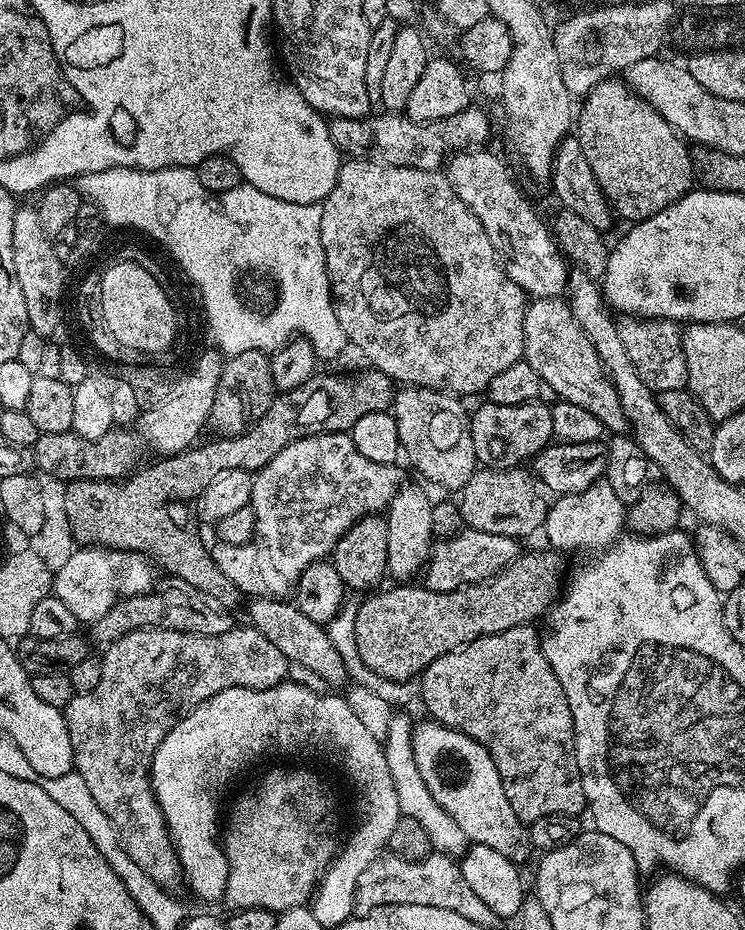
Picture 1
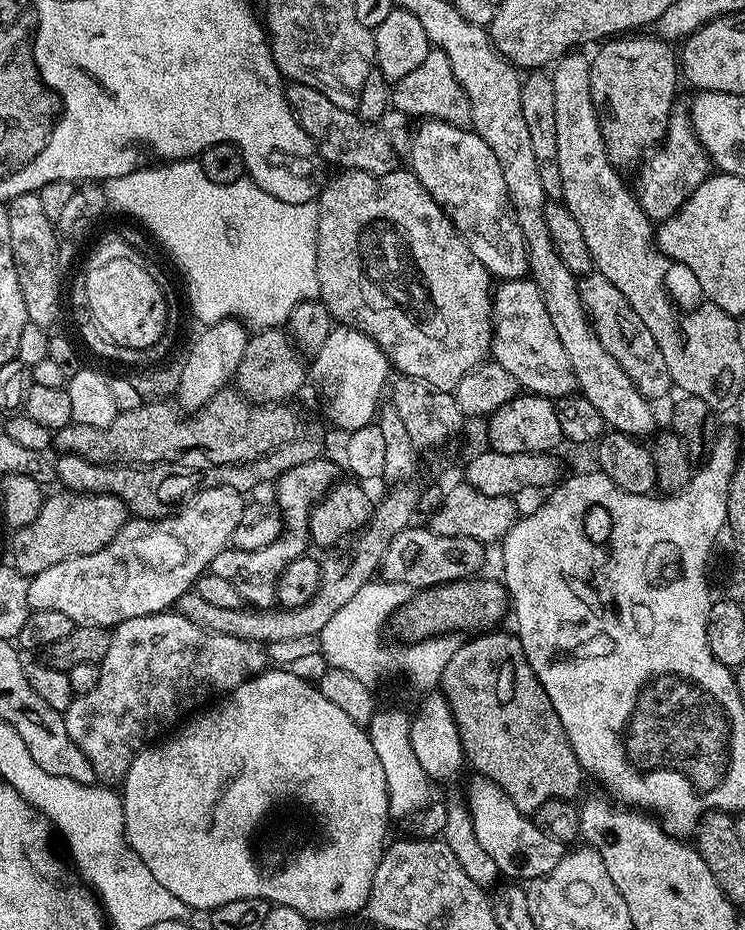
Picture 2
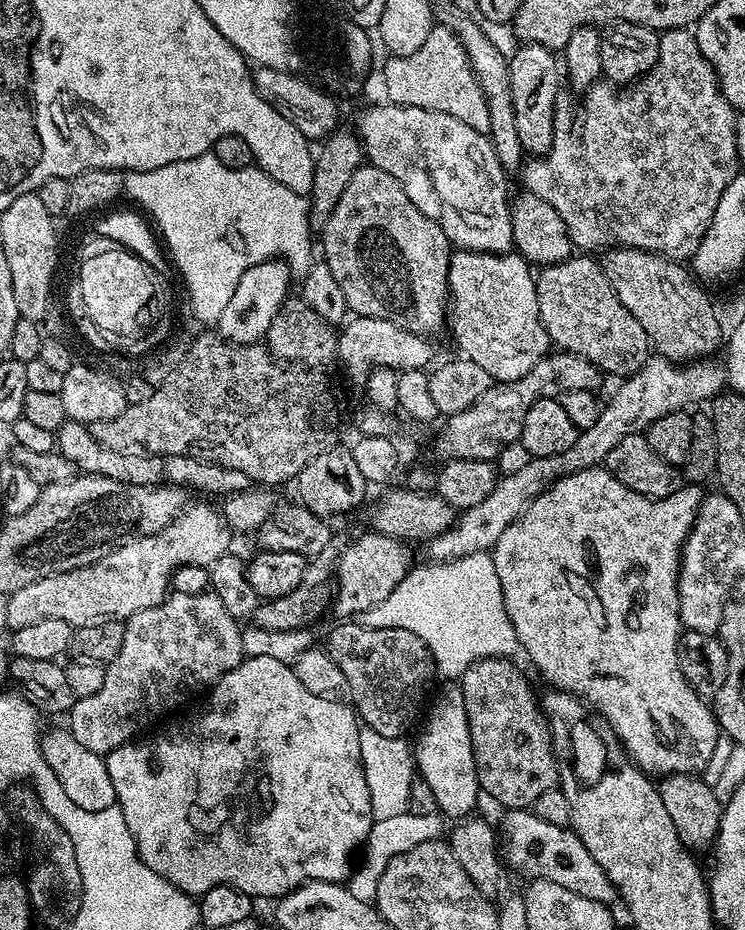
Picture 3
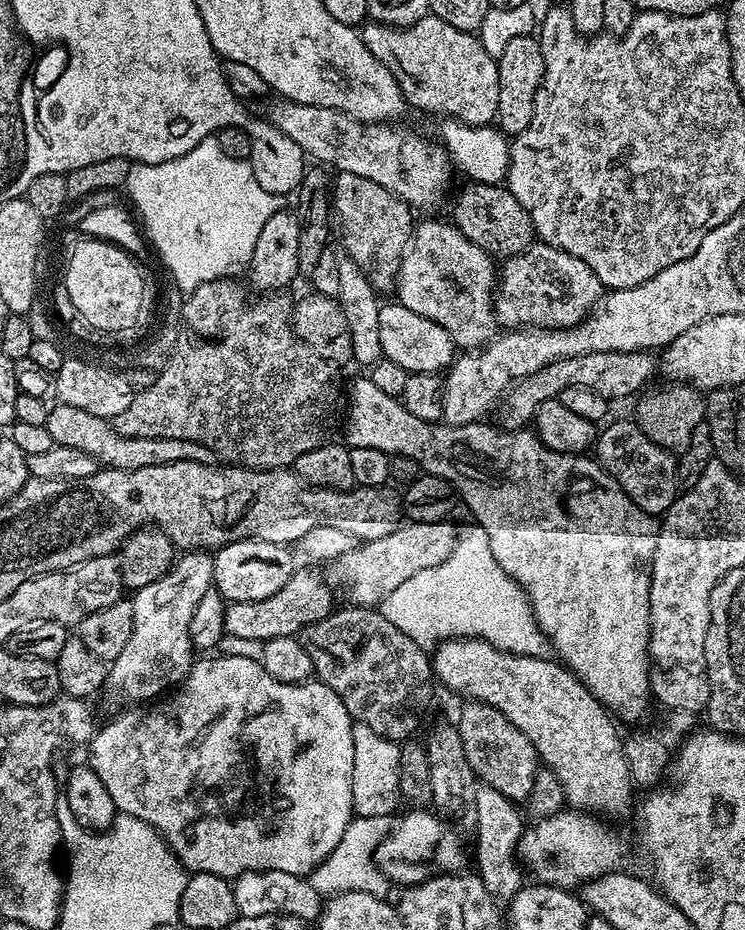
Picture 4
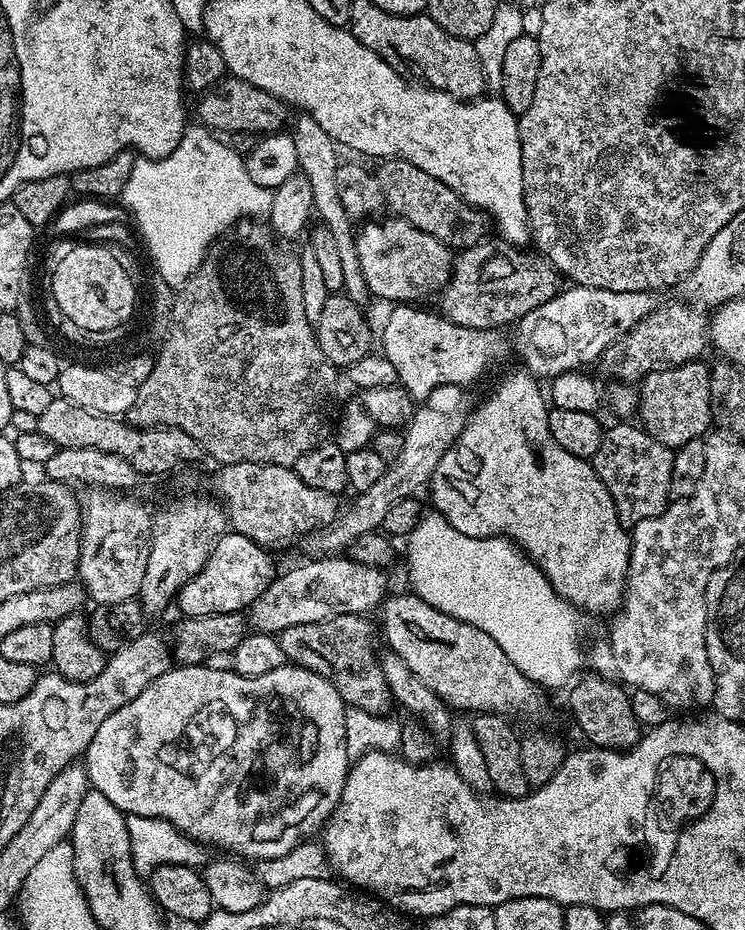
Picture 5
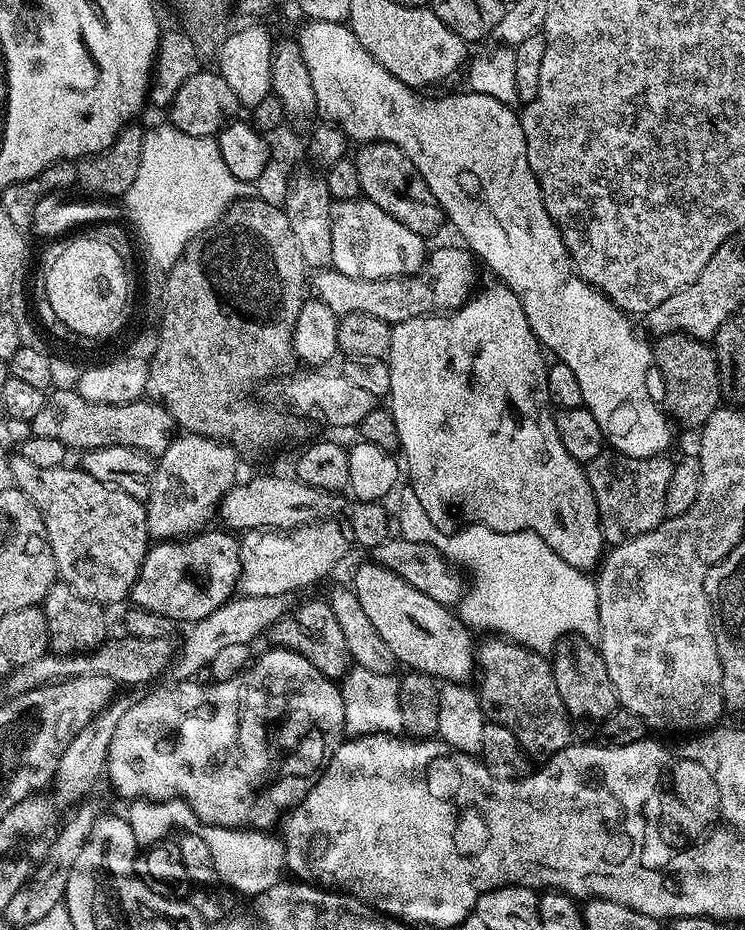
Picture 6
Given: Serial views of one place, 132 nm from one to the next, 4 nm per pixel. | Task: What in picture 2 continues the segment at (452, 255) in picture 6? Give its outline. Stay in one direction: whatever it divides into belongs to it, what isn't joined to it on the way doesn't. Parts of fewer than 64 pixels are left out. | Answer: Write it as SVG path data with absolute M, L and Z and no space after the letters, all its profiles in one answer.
M591 271L579 281L580 301L588 312L588 319L592 322L592 329L598 334L598 342L610 350L614 362L626 370L630 382L638 386L638 390L650 402L657 402L668 391L673 391L672 375L666 370L666 358L662 358L662 350L658 342L654 342L654 334L646 330L646 322L634 314L634 310L626 302L622 290L610 282L598 271Z

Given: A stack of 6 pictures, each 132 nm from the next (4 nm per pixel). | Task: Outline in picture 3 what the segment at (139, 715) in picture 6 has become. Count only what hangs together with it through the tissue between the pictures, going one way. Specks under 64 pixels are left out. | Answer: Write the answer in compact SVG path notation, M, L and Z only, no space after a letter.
M249 655L238 666L234 666L234 670L222 674L222 678L212 685L210 695L208 709L201 716L186 721L181 728L174 729L169 736L156 736L141 744L129 742L107 753L108 773L110 782L114 782L116 803L122 810L122 818L126 818L126 826L130 826L130 834L142 862L150 866L154 874L166 878L166 882L193 898L203 896L206 890L219 884L237 888L253 898L279 898L308 880L331 884L347 881L354 868L352 855L361 851L374 823L370 810L370 790L366 790L366 778L362 770L362 750L358 746L361 725L355 711L340 700L318 698L318 694L310 694L310 690L298 682L295 667L291 663L283 664L276 656Z

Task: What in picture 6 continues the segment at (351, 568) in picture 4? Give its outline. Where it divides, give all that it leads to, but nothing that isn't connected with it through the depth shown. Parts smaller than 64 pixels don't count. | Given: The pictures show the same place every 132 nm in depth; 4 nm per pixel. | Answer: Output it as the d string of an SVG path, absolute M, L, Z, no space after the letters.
M239 595L237 598L227 600L214 614L206 614L206 618L195 621L192 628L184 636L184 645L179 645L174 659L170 665L171 679L176 682L188 682L200 671L207 669L212 663L214 654L220 653L225 646L234 646L235 644L251 645L252 640L256 640L265 635L278 618L282 618L289 611L289 597L271 596L270 598L254 598L253 596Z

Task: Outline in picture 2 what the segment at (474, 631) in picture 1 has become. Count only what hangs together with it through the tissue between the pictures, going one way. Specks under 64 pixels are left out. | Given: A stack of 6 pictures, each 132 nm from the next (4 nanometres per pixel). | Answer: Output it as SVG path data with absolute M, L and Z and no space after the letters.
M499 579L453 581L451 584L442 584L438 588L425 588L417 591L408 603L396 613L394 624L400 627L400 632L408 638L427 638L445 634L473 633L475 630L492 630L510 608L508 590Z

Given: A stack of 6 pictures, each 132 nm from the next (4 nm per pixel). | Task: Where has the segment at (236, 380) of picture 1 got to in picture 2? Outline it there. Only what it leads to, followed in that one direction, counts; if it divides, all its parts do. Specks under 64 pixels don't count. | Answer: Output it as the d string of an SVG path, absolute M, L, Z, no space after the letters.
M283 327L266 328L249 335L246 354L242 354L235 379L239 391L257 404L279 404L291 401L291 396L304 384L306 360L291 335Z

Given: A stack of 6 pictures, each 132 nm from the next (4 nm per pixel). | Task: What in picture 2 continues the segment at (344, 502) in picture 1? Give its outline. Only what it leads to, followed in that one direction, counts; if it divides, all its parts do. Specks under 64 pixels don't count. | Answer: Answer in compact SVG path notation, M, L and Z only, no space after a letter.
M317 458L310 462L302 462L302 466L294 466L294 470L286 470L280 479L275 481L276 497L274 503L284 518L284 531L270 546L262 546L262 550L238 550L231 546L224 549L218 558L214 558L210 571L218 574L218 578L226 578L234 590L238 590L241 601L254 608L277 607L276 587L278 578L294 558L305 555L310 548L308 535L308 519L312 507L328 495L333 484L337 483L336 468L325 458Z

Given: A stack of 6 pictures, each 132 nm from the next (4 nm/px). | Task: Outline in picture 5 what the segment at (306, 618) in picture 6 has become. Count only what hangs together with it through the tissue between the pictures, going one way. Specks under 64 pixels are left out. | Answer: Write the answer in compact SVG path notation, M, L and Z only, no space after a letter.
M361 614L290 626L279 633L278 639L285 661L326 678L336 687L347 707L384 714L389 711L388 707L393 707L394 701L380 669L378 647L372 641L372 624L368 619L367 615Z

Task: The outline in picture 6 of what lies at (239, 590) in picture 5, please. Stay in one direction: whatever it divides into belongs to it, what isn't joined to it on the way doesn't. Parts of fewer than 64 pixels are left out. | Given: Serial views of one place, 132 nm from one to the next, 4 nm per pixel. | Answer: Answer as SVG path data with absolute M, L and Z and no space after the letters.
M205 530L187 538L153 543L142 562L142 570L138 570L138 578L132 587L131 603L142 610L162 614L173 622L195 622L206 618L206 614L214 614L218 606L233 599L240 583L240 541L231 531L212 531Z

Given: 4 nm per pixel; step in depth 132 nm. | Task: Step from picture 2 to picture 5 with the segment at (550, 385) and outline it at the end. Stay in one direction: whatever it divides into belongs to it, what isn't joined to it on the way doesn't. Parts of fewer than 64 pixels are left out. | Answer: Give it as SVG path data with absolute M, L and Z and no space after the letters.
M387 218L381 224L368 222L364 229L355 233L358 266L362 266L362 276L373 297L396 300L397 305L409 302L424 302L439 294L448 285L452 276L453 249L447 248L438 238L426 234L402 219Z

